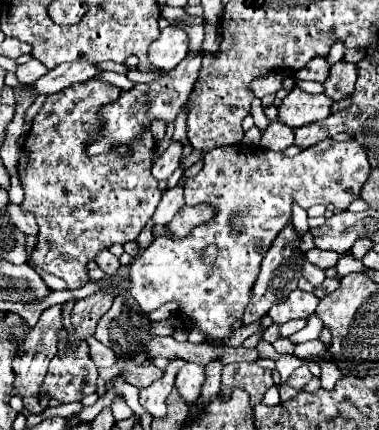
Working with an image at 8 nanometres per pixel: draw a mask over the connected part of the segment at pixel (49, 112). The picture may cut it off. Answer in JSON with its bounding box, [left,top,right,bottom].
[18,80,162,290]

